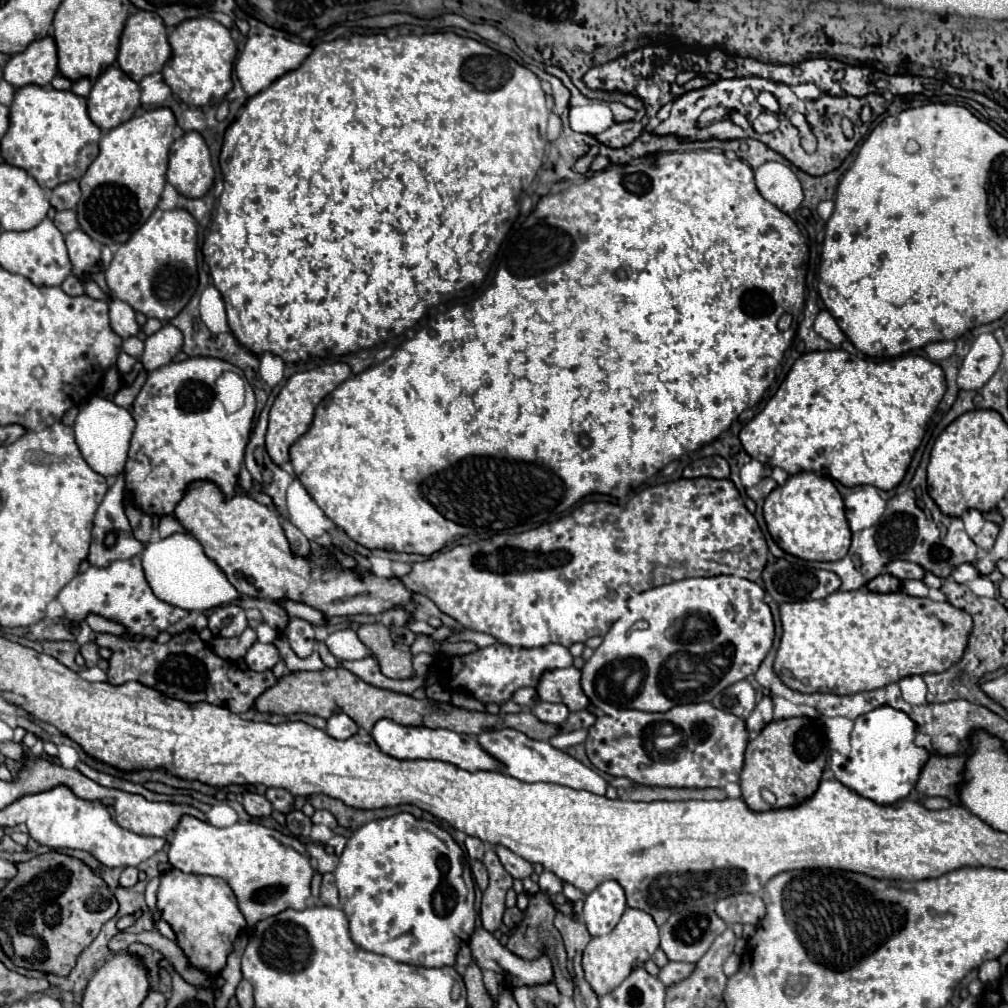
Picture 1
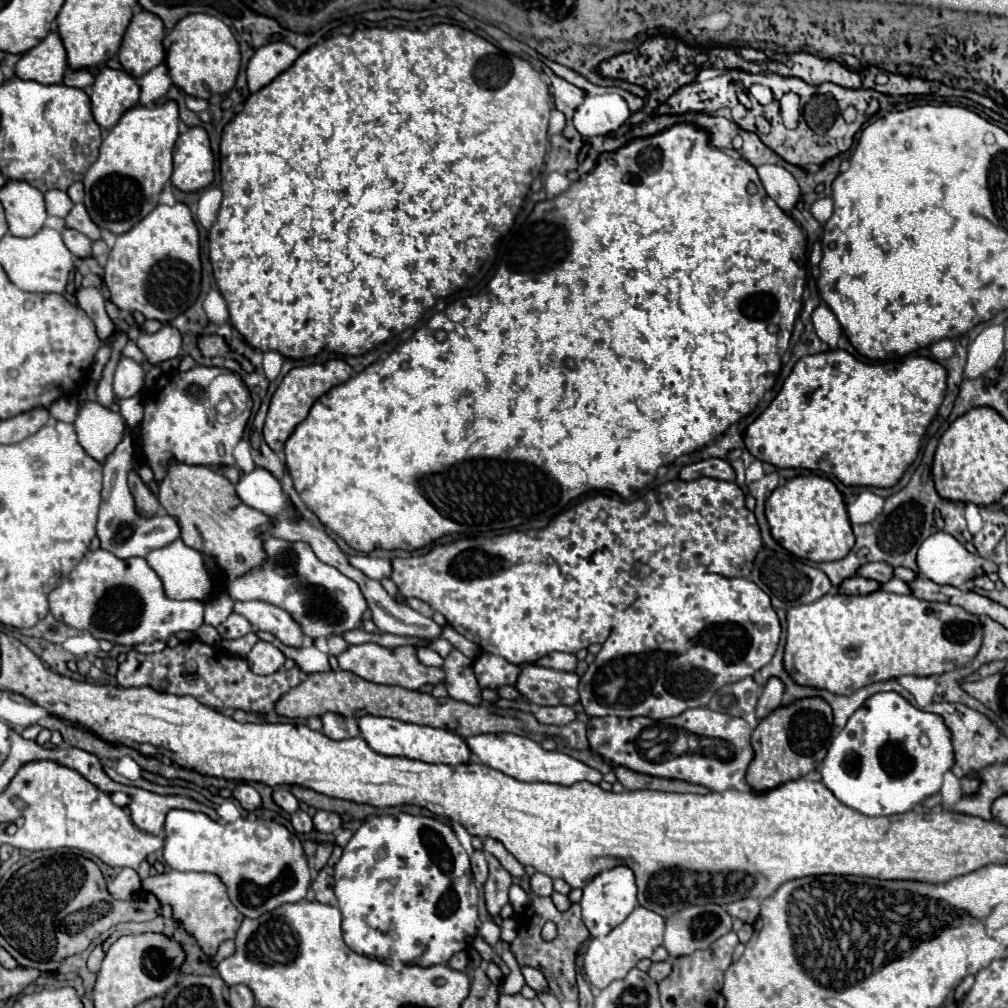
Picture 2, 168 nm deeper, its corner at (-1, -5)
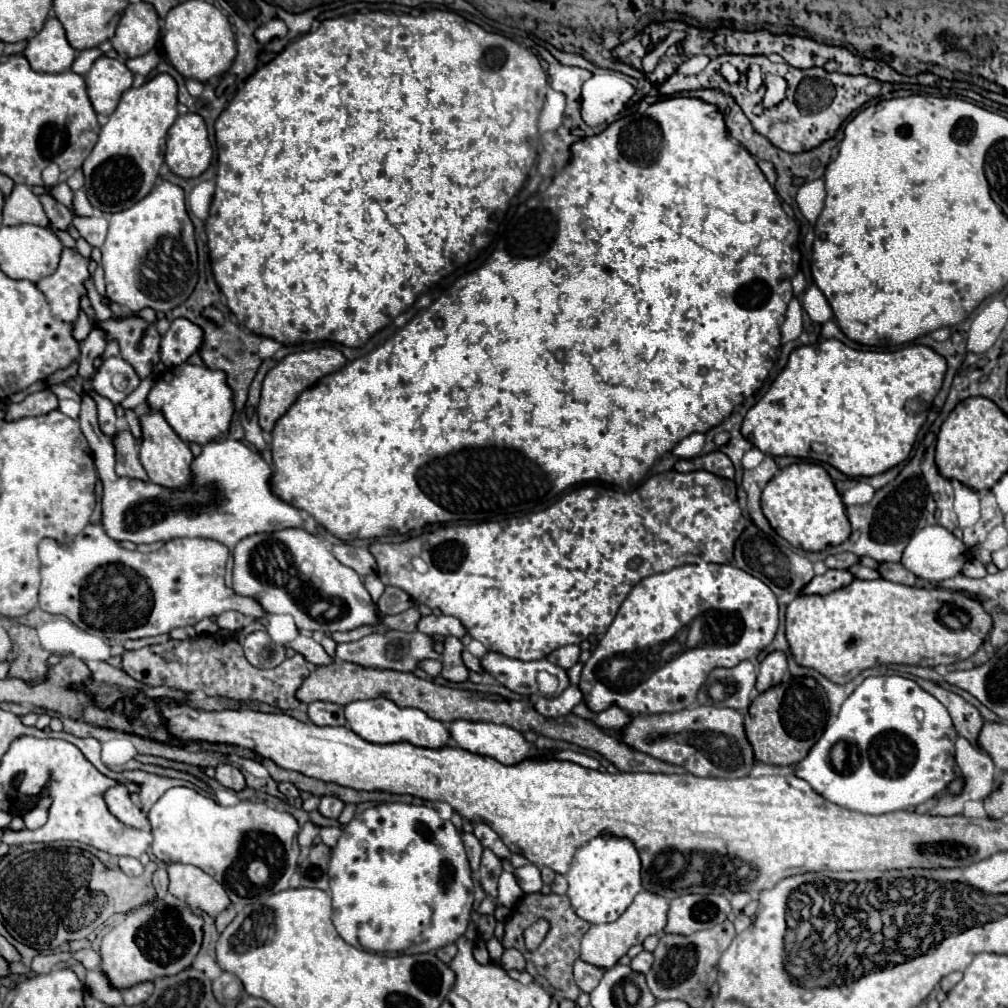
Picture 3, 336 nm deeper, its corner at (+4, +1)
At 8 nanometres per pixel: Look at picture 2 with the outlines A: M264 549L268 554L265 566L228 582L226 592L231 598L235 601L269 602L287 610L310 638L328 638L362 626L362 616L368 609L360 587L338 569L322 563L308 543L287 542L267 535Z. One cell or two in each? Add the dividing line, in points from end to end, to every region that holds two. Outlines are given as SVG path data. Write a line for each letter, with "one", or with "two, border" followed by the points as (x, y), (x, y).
A: one

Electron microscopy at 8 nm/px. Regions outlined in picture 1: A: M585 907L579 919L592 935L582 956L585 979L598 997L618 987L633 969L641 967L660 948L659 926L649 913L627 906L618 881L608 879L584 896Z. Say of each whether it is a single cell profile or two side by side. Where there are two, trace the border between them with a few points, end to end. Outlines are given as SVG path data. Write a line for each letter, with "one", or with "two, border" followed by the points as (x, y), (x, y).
A: two, border (628, 907), (610, 931), (606, 934), (592, 936)

